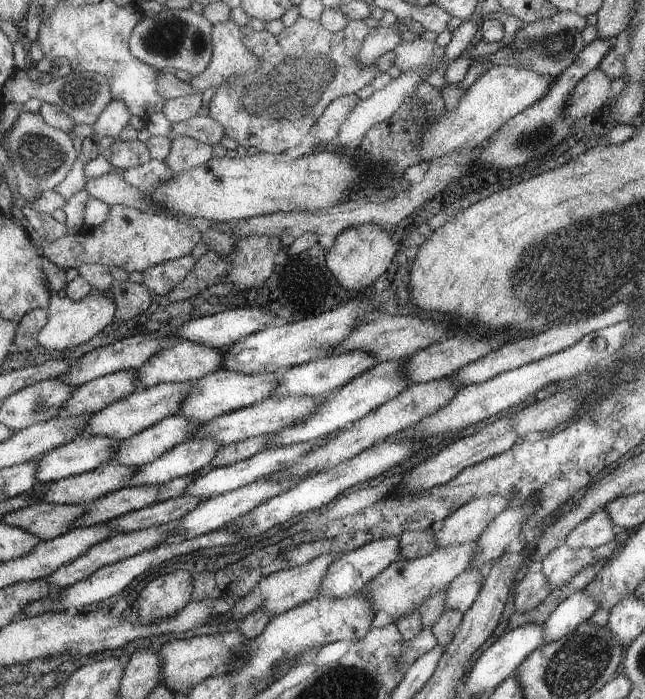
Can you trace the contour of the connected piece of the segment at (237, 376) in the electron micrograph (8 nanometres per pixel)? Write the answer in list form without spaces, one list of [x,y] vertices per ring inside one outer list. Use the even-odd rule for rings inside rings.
[[[218,369],[198,379],[189,396],[176,415],[190,417],[192,420],[211,421],[219,416],[231,413],[263,400],[275,394],[280,382],[281,372],[247,375],[232,369]]]

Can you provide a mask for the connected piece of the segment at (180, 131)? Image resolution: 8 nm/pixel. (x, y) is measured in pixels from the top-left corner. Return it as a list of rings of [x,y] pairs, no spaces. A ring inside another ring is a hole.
[[[196,114],[187,121],[172,123],[169,133],[170,140],[178,137],[188,137],[204,144],[214,146],[224,138],[225,128],[220,121],[213,119],[210,115],[200,116]]]

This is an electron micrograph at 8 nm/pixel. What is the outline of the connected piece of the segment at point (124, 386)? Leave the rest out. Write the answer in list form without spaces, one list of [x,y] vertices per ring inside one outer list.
[[[138,369],[127,371],[118,371],[109,375],[104,375],[90,382],[84,383],[76,388],[73,395],[66,401],[65,408],[72,417],[88,413],[93,415],[103,408],[109,407],[111,404],[120,402],[128,396],[139,390],[139,372]]]

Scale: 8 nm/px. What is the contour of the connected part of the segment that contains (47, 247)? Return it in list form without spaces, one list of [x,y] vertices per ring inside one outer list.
[[[114,205],[110,207],[108,218],[101,225],[90,229],[84,224],[75,235],[66,235],[54,242],[41,240],[41,245],[42,254],[65,270],[73,264],[98,263],[107,267],[118,266],[127,273],[134,270],[143,273],[147,268],[190,255],[200,241],[201,232],[194,223],[186,224],[158,213]]]

